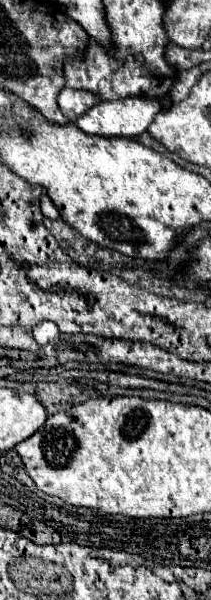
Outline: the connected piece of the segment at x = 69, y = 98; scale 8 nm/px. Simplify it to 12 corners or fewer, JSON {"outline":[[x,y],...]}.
{"outline":[[89,91],[59,93],[57,105],[75,119],[99,103],[97,95]]}

